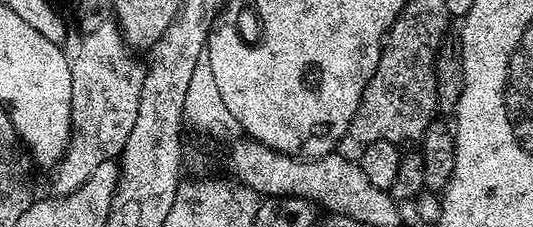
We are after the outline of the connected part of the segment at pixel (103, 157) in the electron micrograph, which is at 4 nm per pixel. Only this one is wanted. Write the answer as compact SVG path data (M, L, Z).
M112 19L103 22L99 30L89 35L80 37L81 45L77 53L72 53L69 69L71 70L71 126L73 133L69 136L69 145L61 159L52 169L54 197L70 196L91 173L103 162L117 160L120 157L123 146L127 146L127 138L131 138L131 130L135 127L135 118L139 118L139 98L143 94L143 78L145 77L146 65L136 60L124 38L121 29Z

